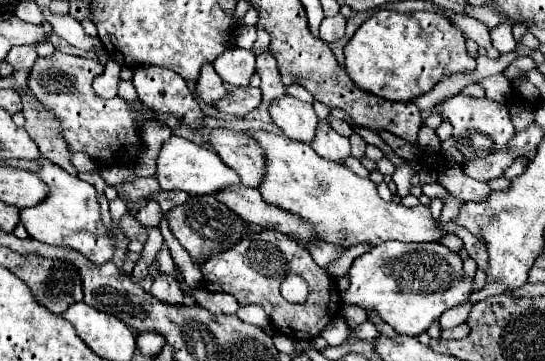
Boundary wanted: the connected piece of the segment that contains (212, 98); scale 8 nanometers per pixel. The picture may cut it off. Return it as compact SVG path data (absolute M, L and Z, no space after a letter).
M205 64L201 68L201 78L195 84L195 96L207 104L213 104L225 96L223 82L221 78L217 78L217 72L211 68L211 64Z

